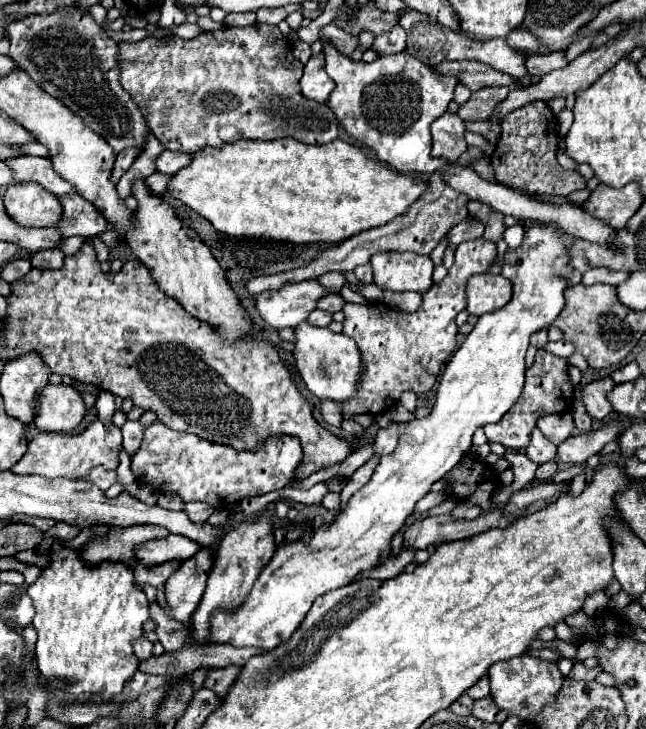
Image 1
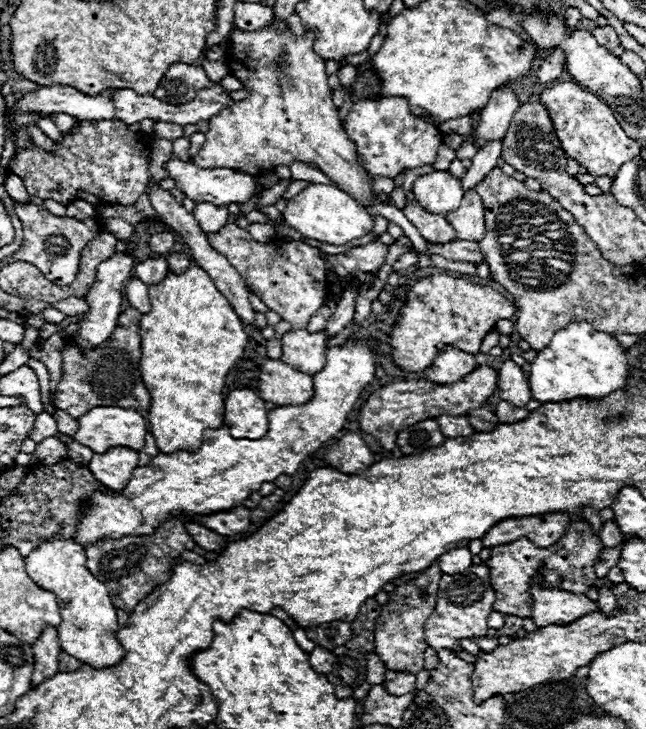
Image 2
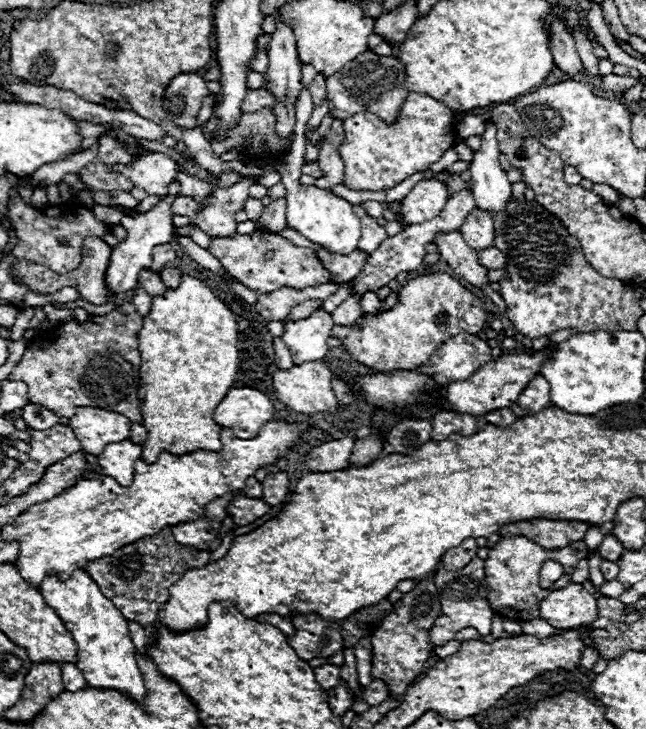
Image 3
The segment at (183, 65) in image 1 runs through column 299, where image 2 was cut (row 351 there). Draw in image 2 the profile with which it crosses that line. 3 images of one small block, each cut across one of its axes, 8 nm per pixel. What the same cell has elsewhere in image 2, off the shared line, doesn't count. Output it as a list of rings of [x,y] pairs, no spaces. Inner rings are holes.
[[[128,306],[120,316],[118,324],[114,328],[114,334],[110,340],[102,342],[100,346],[88,350],[82,354],[76,346],[70,342],[62,346],[62,380],[58,382],[58,394],[56,394],[56,406],[64,412],[68,412],[72,418],[80,418],[84,412],[96,408],[96,406],[120,406],[120,408],[134,408],[140,414],[148,412],[150,406],[150,394],[144,388],[142,376],[140,376],[140,336],[138,336],[138,324],[140,324],[140,312],[132,306]]]

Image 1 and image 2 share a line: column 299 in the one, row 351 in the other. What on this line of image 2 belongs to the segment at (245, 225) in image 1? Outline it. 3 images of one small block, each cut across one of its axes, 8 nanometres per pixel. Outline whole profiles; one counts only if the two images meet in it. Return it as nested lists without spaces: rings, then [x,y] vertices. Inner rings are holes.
[[[190,266],[190,270],[186,270],[186,274],[180,276],[168,272],[168,276],[158,286],[150,286],[150,302],[152,310],[148,314],[142,314],[138,328],[142,342],[140,374],[152,398],[148,410],[150,432],[154,434],[156,446],[162,454],[172,454],[178,450],[196,452],[202,444],[206,428],[216,430],[224,426],[222,416],[224,416],[226,374],[230,372],[230,368],[234,368],[236,360],[242,356],[248,336],[226,296],[198,266]]]

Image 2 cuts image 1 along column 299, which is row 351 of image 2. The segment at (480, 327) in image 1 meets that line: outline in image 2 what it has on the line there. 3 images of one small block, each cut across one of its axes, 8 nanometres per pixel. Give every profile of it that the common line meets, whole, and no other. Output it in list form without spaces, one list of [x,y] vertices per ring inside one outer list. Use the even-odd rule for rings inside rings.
[[[572,322],[556,332],[552,342],[540,350],[530,364],[532,398],[538,402],[562,402],[572,398],[598,400],[616,390],[626,390],[628,376],[630,364],[626,360],[626,348],[622,348],[614,336],[598,332],[586,322]]]

